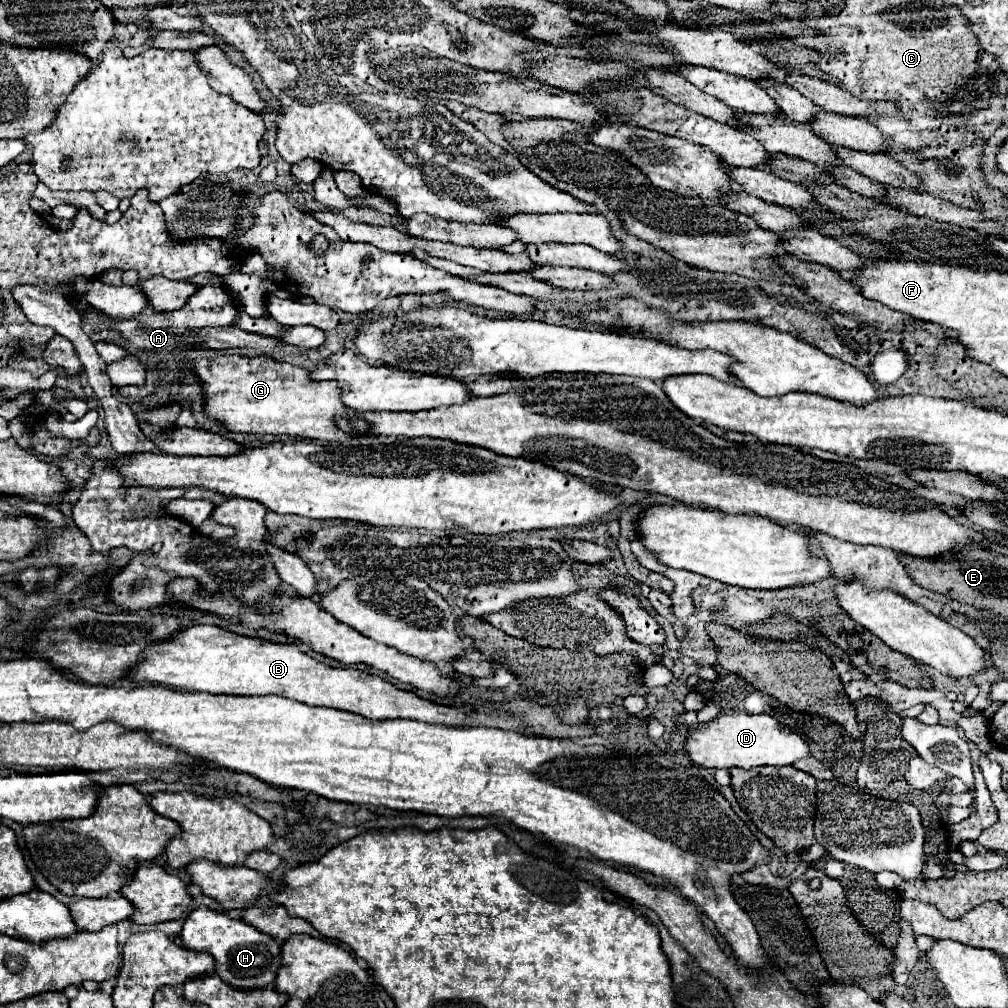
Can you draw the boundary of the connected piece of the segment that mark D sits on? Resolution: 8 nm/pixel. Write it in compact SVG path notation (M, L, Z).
M731 712L719 714L717 718L691 726L685 738L685 754L691 758L693 764L705 768L757 768L763 764L771 766L785 766L793 764L795 760L809 754L805 740L795 734L791 728L785 728L775 718L767 714L745 714L745 712Z

